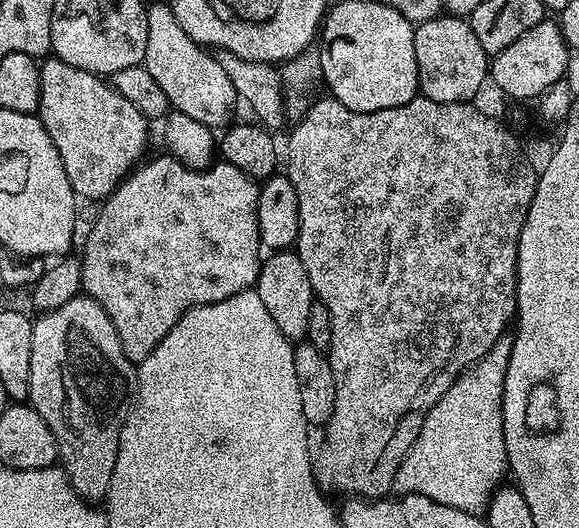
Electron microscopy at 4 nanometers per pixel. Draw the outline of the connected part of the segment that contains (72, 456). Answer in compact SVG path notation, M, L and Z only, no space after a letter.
M77 296L66 300L62 308L40 314L32 324L30 340L30 392L27 401L54 432L56 452L68 482L79 498L89 504L107 499L114 460L118 460L118 440L124 416L136 393L137 367L124 354L122 340L98 300Z

